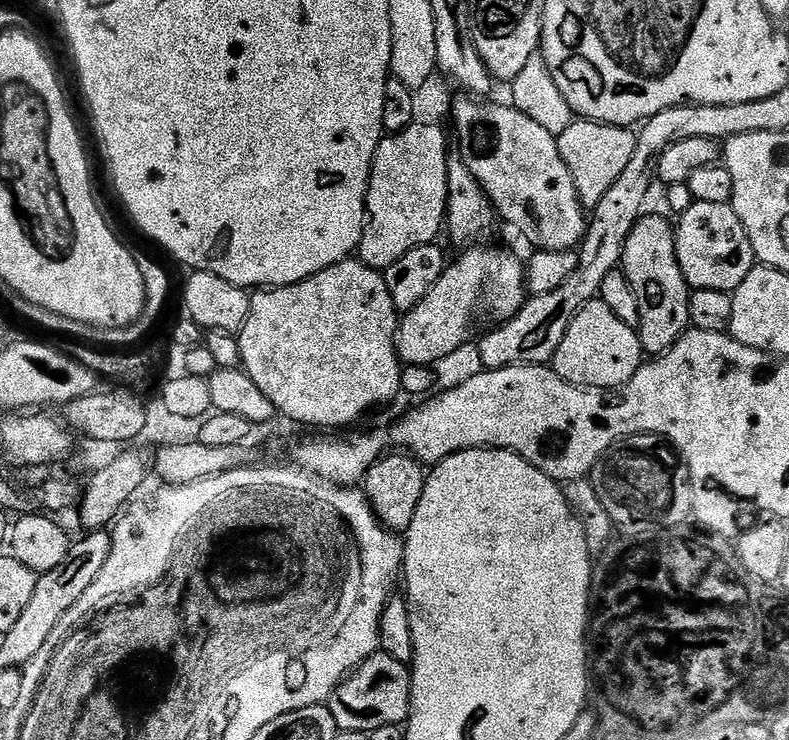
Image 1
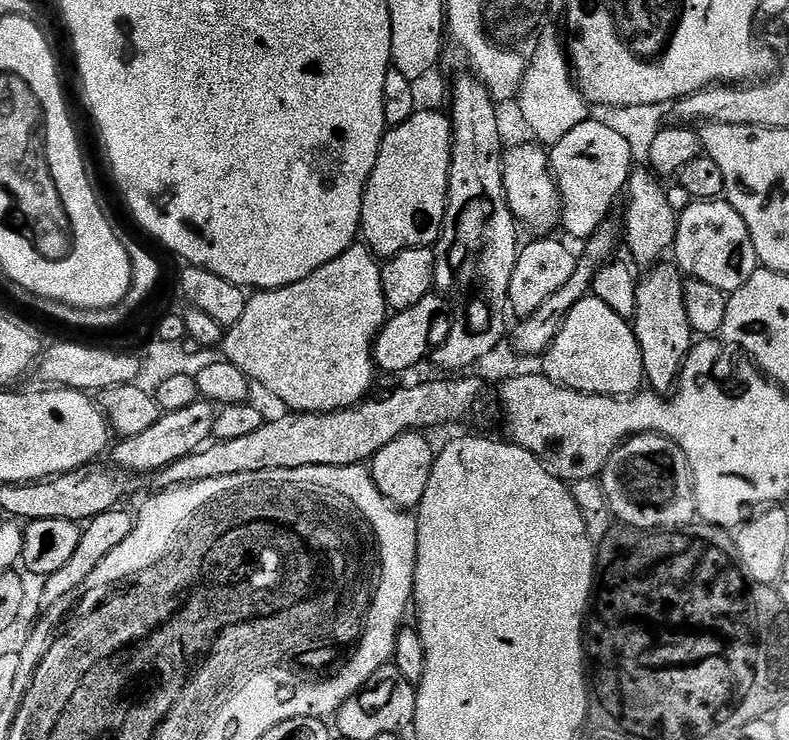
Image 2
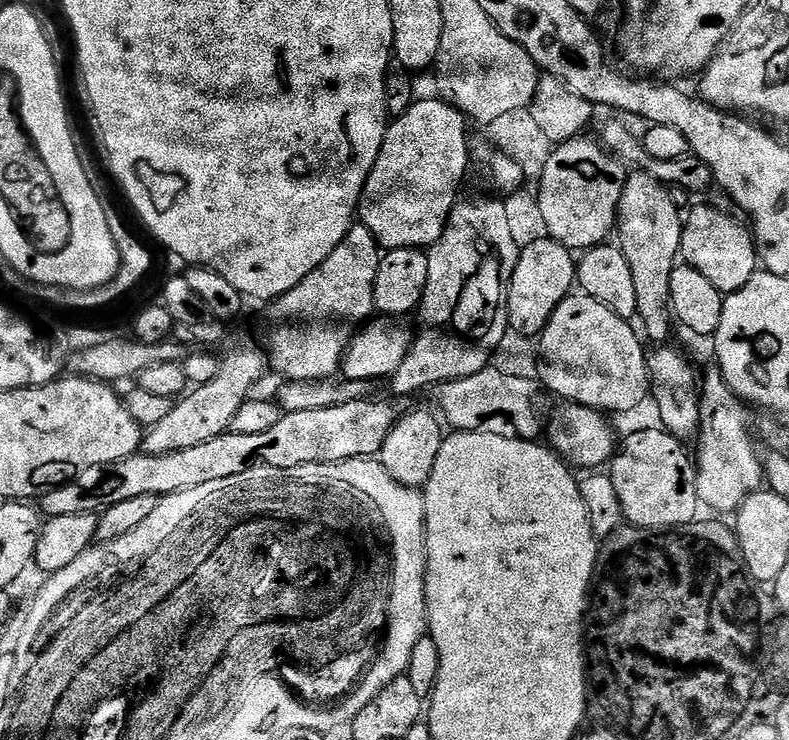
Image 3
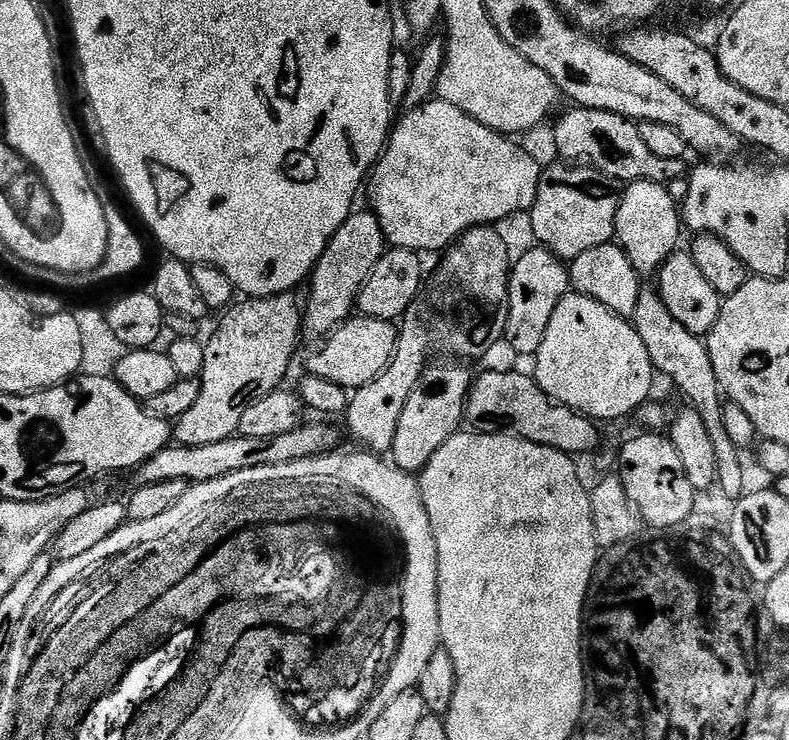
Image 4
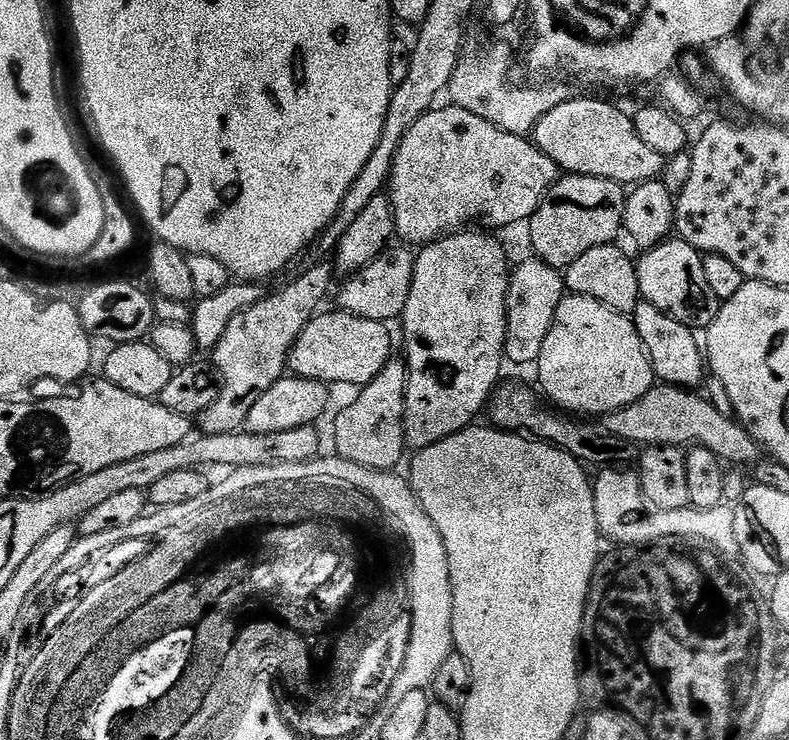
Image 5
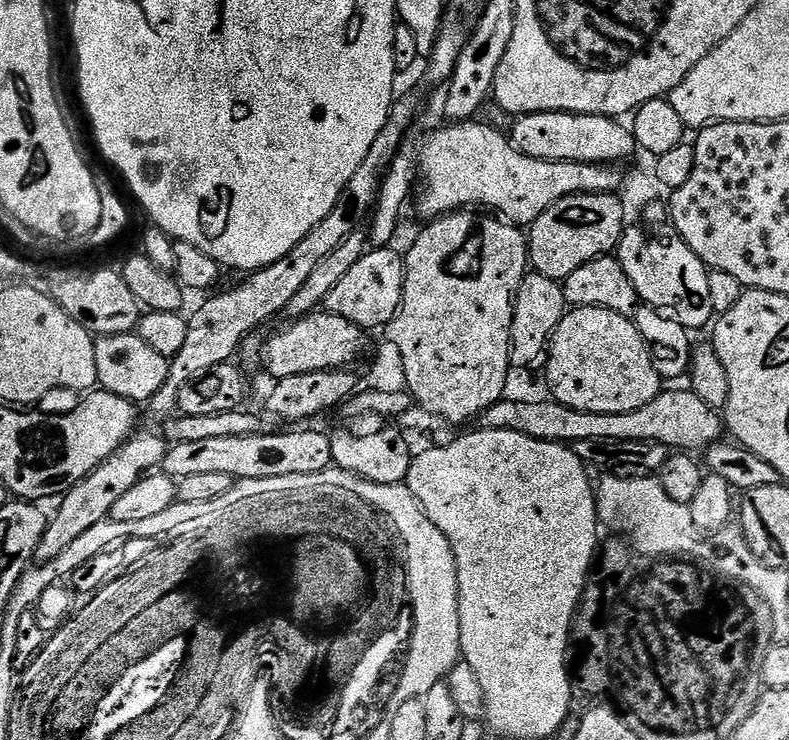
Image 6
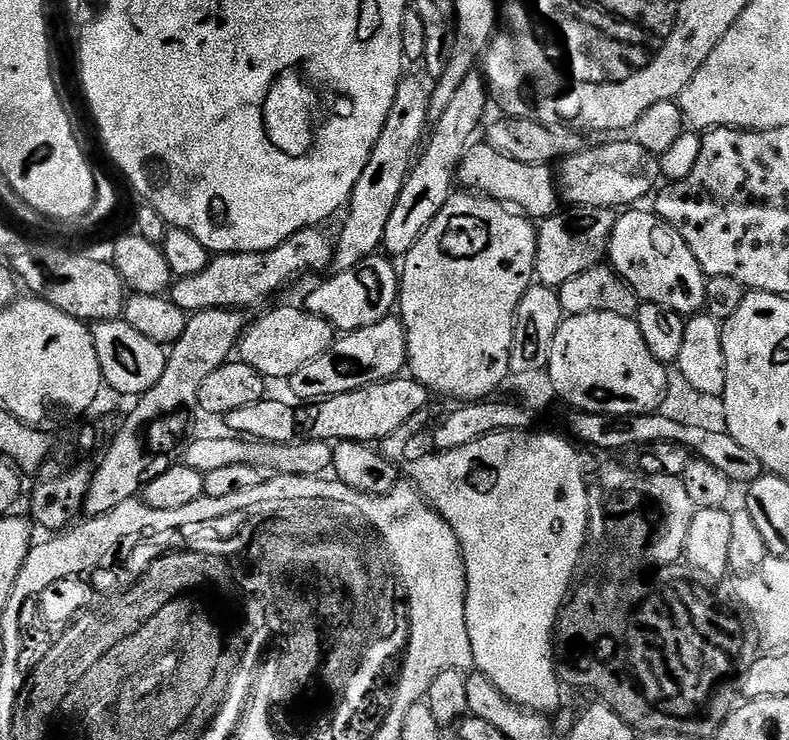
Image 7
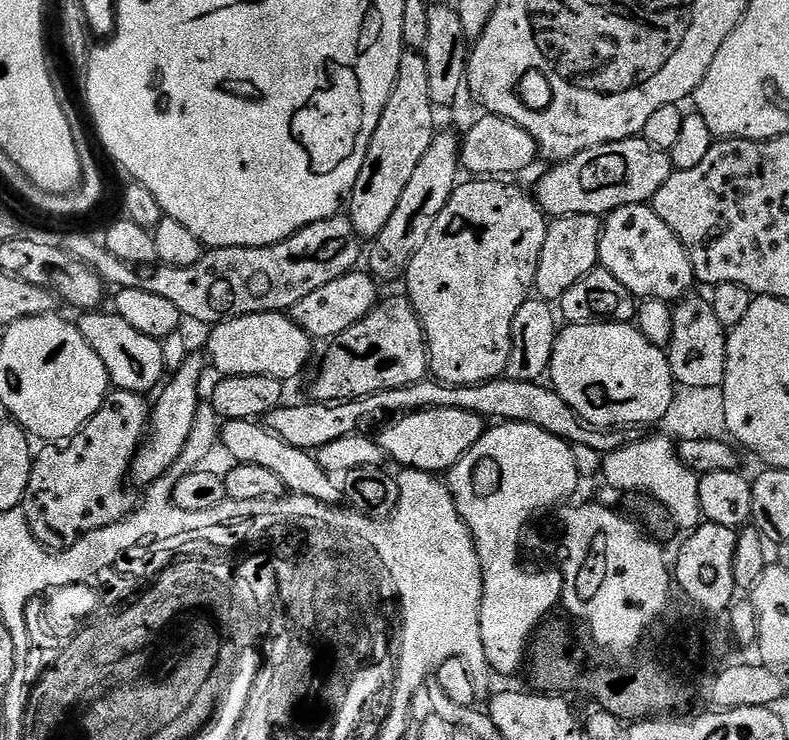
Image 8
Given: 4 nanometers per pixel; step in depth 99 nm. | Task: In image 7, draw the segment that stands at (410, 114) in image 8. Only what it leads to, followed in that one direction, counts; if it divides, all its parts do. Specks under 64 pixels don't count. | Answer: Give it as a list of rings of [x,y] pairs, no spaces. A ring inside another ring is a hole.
[[[405,78],[400,81],[398,94],[394,94],[394,106],[390,106],[390,114],[386,118],[386,126],[382,126],[382,134],[378,134],[378,142],[374,142],[370,162],[366,162],[366,170],[362,170],[362,178],[358,178],[352,191],[352,199],[346,205],[348,217],[340,228],[340,240],[338,236],[338,243],[332,254],[332,272],[350,270],[358,266],[358,262],[381,251],[386,222],[390,222],[390,214],[394,214],[394,202],[398,202],[398,194],[402,194],[402,186],[409,170],[412,169],[430,124],[429,95],[426,84],[424,88],[420,80]]]

